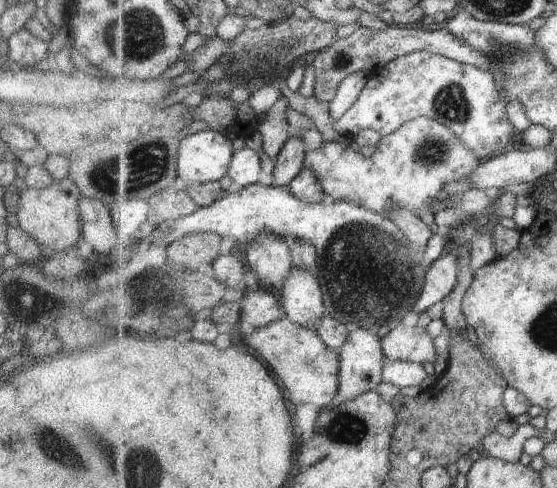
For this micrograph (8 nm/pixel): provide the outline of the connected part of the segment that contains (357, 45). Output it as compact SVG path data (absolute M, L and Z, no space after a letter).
M390 25L382 30L373 30L361 26L350 36L337 40L335 45L316 53L309 59L315 71L314 97L317 101L333 101L341 81L345 77L353 75L355 71L375 71L398 57L419 50L427 50L431 54L441 54L464 64L471 64L494 73L494 67L490 64L487 56L484 56L479 50L472 48L468 43L461 41L458 37L455 37L446 28L422 31L421 29L413 29L413 27L401 28Z

